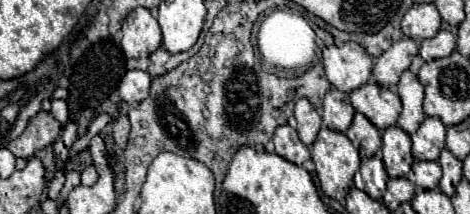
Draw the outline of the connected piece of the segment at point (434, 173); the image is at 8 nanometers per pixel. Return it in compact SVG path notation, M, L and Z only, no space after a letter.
M415 162L411 166L411 172L415 174L415 184L423 190L431 190L431 188L437 188L439 186L439 180L443 176L441 168L437 162Z

